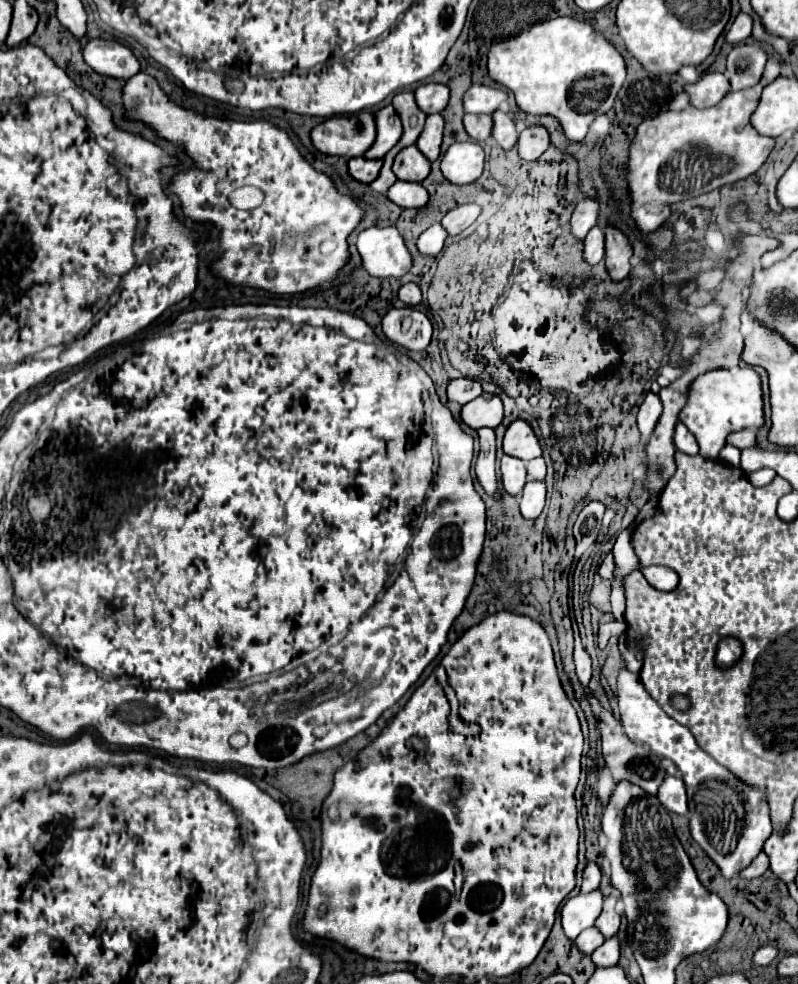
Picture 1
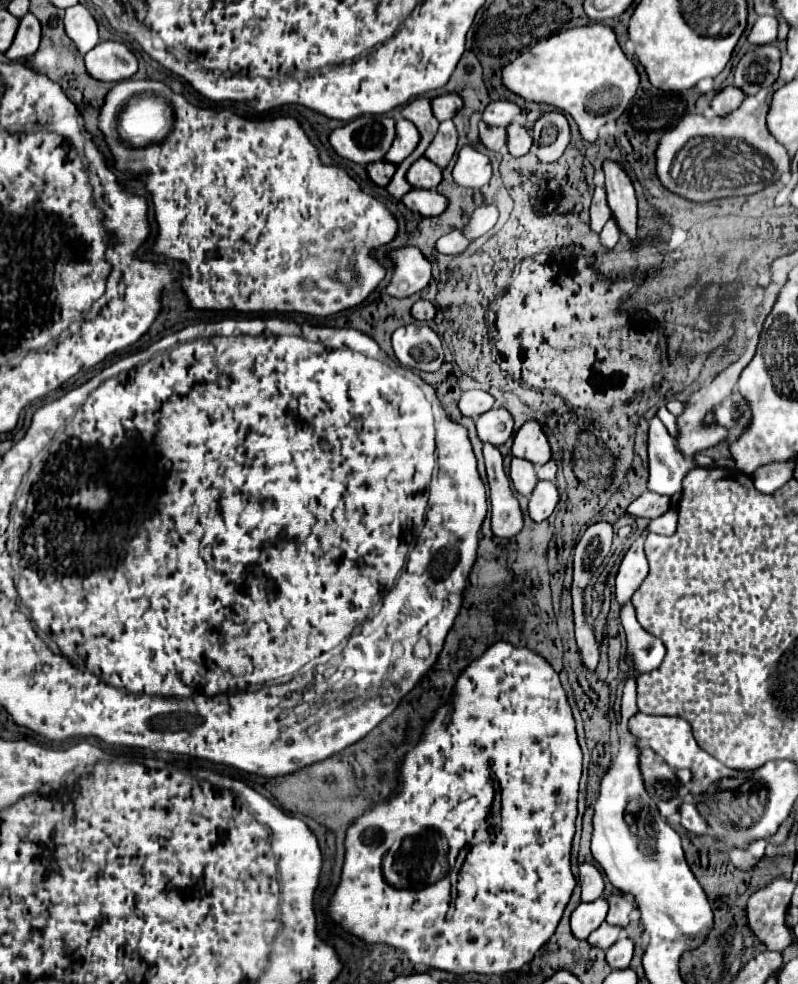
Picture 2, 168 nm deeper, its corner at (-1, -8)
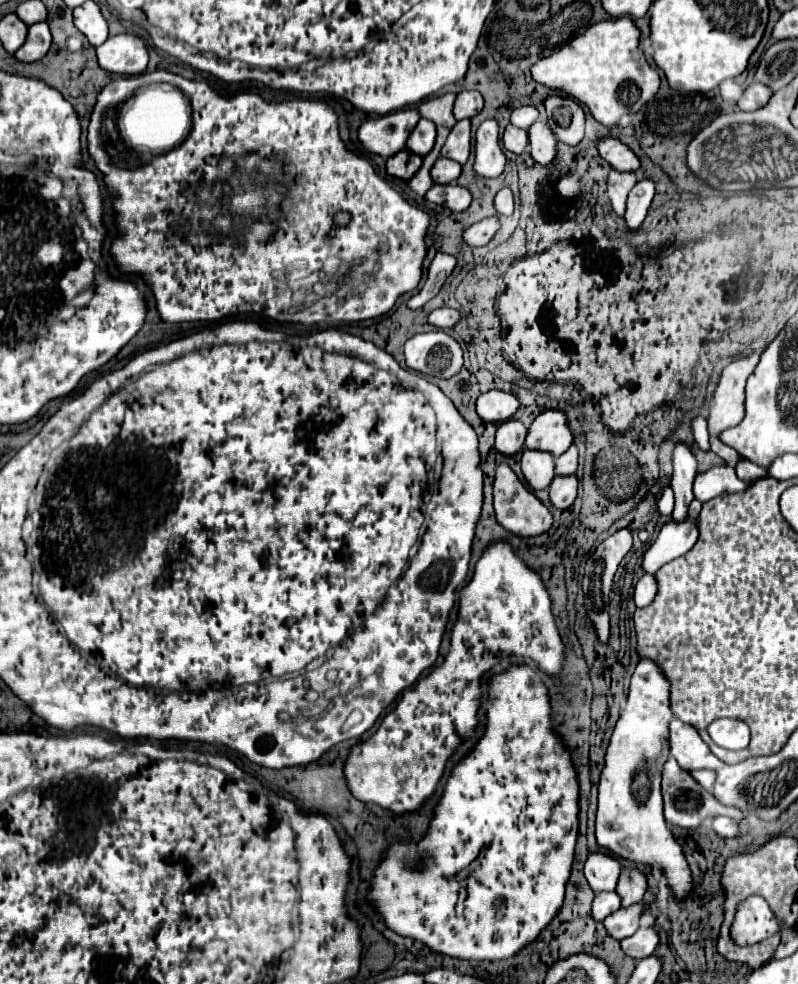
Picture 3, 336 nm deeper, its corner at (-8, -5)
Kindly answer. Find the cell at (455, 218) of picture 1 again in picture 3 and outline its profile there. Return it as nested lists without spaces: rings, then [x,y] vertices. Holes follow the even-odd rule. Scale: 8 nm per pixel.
[[[508,187],[500,189],[496,193],[496,199],[494,199],[494,209],[500,213],[500,215],[512,215],[514,211],[514,199],[512,199],[512,191]]]

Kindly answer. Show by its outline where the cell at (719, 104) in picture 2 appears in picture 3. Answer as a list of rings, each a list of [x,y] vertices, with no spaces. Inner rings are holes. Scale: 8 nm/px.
[[[750,83],[744,89],[744,93],[742,93],[742,97],[738,99],[736,105],[738,105],[740,111],[754,111],[754,109],[760,109],[762,105],[766,105],[770,95],[772,95],[772,91],[766,85],[762,85],[762,83]]]

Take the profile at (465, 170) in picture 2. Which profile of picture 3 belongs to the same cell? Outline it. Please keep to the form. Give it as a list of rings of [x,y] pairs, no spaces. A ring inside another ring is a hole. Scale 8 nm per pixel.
[[[488,119],[484,121],[476,131],[476,159],[474,159],[474,171],[480,177],[498,177],[504,171],[506,157],[498,143],[498,123]]]

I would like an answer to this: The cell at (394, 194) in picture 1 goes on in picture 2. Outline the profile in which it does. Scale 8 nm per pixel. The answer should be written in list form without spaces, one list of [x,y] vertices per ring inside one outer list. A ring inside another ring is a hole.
[[[413,188],[411,192],[407,192],[403,198],[403,204],[421,214],[421,216],[439,216],[447,210],[449,202],[443,194],[439,194],[437,190],[419,190],[419,188]]]

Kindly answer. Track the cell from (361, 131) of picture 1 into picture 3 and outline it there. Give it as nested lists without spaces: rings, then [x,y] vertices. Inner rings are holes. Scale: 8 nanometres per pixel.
[[[416,107],[368,119],[358,129],[358,141],[368,153],[392,157],[404,149],[404,143],[418,119],[420,115],[416,113]]]

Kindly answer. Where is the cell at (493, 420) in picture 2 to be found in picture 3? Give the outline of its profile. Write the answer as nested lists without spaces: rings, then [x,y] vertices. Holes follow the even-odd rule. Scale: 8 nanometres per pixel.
[[[514,417],[500,421],[498,431],[496,431],[496,449],[502,455],[514,455],[524,445],[526,433],[528,429]]]

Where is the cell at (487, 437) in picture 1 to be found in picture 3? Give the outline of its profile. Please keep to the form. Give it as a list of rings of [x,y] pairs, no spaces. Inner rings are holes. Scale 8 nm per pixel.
[[[506,461],[498,463],[496,467],[496,481],[494,481],[494,511],[496,511],[496,519],[498,523],[518,535],[518,537],[534,537],[540,535],[544,531],[550,529],[552,525],[552,515],[548,511],[548,507],[544,507],[536,495],[532,495],[516,477],[516,473],[508,467]]]

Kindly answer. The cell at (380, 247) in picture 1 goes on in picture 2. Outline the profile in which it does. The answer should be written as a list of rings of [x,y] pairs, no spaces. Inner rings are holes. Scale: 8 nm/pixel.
[[[405,246],[391,252],[395,262],[393,280],[387,286],[387,294],[395,298],[407,298],[423,290],[431,280],[431,262],[415,246]]]

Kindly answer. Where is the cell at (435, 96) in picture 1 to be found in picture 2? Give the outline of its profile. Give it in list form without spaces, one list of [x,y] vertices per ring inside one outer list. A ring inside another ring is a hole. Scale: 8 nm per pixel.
[[[443,94],[443,96],[433,98],[431,106],[433,106],[435,118],[437,118],[439,122],[443,122],[443,120],[453,118],[453,116],[457,114],[457,110],[463,108],[463,100],[461,100],[461,96],[457,96],[457,94]]]

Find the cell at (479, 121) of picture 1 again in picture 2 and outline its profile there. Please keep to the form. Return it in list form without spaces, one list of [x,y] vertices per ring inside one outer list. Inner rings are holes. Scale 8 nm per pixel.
[[[481,122],[479,136],[481,136],[481,142],[485,148],[495,150],[495,152],[505,150],[505,144],[507,144],[507,130],[505,128],[493,128],[493,126],[487,126]]]

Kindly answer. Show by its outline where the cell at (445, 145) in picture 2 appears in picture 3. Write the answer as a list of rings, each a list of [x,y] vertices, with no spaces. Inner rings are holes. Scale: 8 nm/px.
[[[462,119],[450,129],[450,135],[448,135],[440,155],[456,161],[460,165],[464,165],[468,161],[468,155],[470,155],[470,119]]]

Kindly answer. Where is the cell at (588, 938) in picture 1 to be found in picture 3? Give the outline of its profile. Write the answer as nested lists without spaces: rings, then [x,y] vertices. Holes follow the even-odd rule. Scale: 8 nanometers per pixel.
[[[636,903],[628,909],[618,909],[616,913],[608,915],[604,919],[604,927],[606,927],[608,935],[622,941],[622,939],[630,937],[632,933],[636,933],[638,921],[640,921],[640,911],[642,911],[642,903]]]

